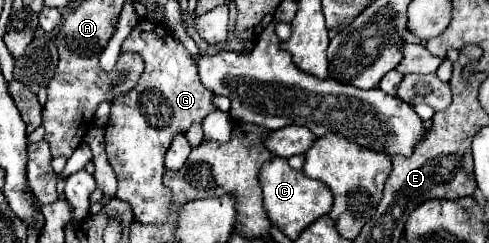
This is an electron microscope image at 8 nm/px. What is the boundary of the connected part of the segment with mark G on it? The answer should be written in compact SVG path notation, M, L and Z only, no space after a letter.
M140 20L130 36L122 44L122 52L138 52L144 58L146 70L142 78L138 80L136 88L124 94L122 98L116 98L112 102L112 112L110 120L106 124L106 156L110 166L114 168L114 174L118 178L118 190L116 196L120 200L126 200L138 222L142 224L160 224L168 220L168 210L170 210L170 190L162 184L162 176L166 172L164 168L164 156L174 140L176 134L186 134L186 130L192 124L202 124L202 120L216 110L214 106L214 94L206 90L198 78L198 72L194 70L192 58L186 48L182 48L180 42L172 38L172 34L158 24L152 24L148 20Z

